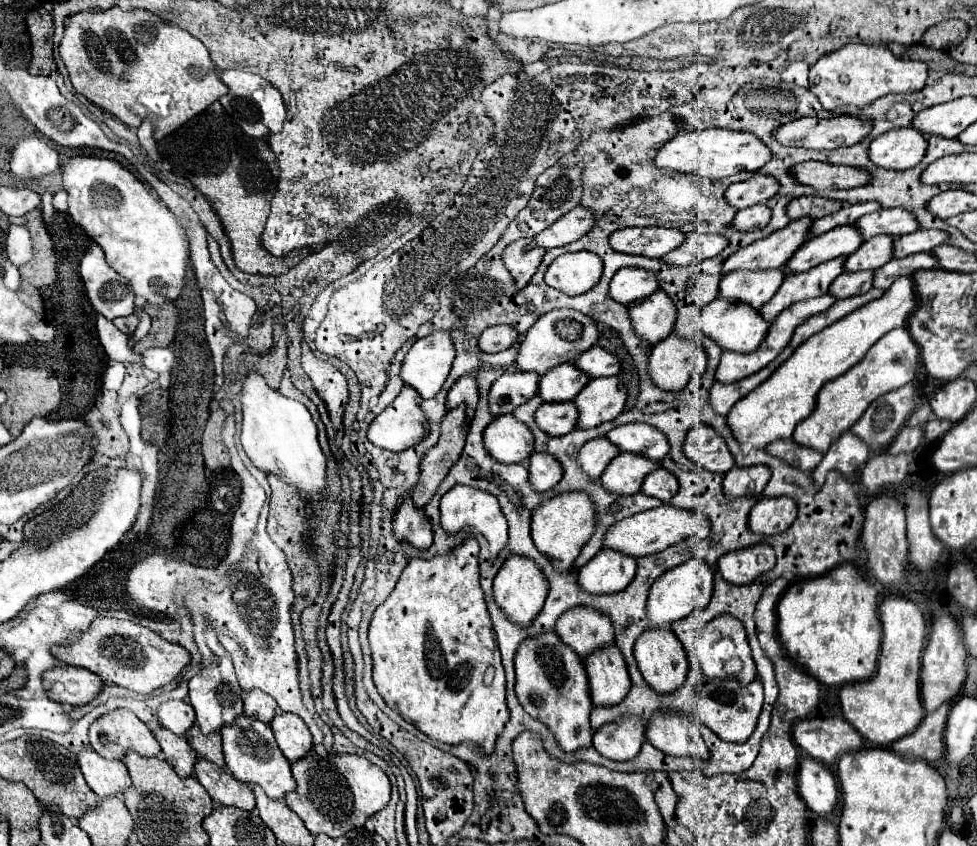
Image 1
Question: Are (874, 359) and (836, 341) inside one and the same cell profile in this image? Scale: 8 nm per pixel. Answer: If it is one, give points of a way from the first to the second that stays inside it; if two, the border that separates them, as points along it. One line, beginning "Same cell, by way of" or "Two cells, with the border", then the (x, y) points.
Two cells, with the border (818, 393), (827, 382), (838, 378), (841, 374), (845, 374), (849, 368), (858, 364), (881, 336), (884, 336), (891, 330), (906, 327)

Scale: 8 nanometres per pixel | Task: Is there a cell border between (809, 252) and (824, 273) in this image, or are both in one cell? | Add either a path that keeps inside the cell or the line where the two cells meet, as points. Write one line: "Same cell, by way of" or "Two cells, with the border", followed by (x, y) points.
Two cells, with the border (784, 277), (802, 274), (823, 262), (845, 257)

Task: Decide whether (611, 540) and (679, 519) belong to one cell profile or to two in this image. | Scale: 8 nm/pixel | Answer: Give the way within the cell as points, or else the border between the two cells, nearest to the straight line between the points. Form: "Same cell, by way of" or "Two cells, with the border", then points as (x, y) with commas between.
Same cell, by way of (644, 524)

